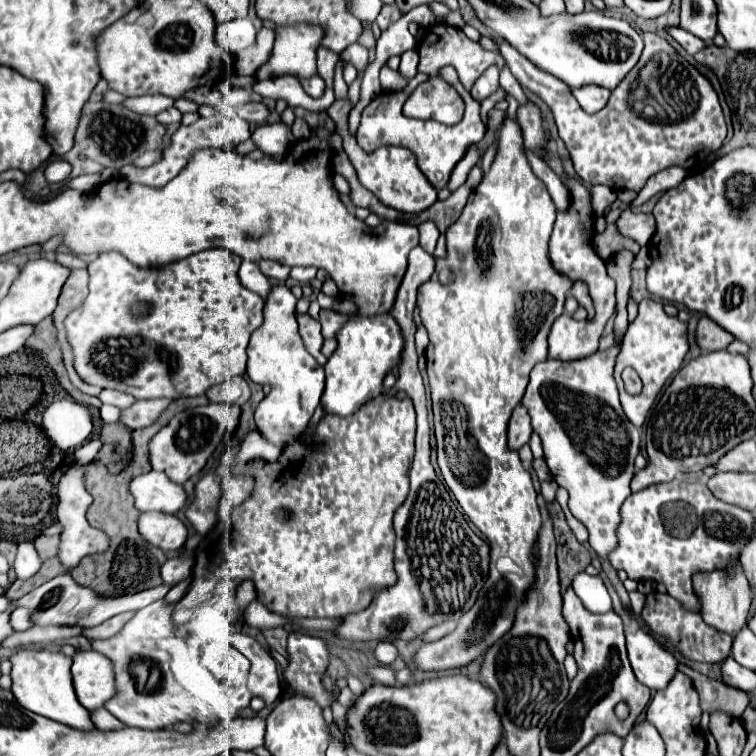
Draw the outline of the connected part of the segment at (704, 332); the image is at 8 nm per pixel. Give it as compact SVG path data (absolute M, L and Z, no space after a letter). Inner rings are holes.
M706 315L700 319L698 323L698 329L696 329L696 339L698 339L698 345L704 349L704 351L718 351L718 349L726 349L734 337L716 325L716 321L708 319Z

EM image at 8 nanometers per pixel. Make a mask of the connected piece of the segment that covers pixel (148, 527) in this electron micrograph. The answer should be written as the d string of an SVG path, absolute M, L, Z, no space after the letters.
M140 511L138 527L148 543L164 551L178 551L188 539L188 527L176 515L168 513Z

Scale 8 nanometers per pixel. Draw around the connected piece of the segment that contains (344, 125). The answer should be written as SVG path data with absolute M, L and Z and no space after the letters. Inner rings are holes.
M348 97L338 99L332 103L332 107L328 109L330 119L336 123L336 133L342 137L344 141L344 151L348 153L352 165L358 171L360 183L364 183L364 187L368 187L384 205L398 209L398 211L406 211L406 213L420 213L424 209L428 209L436 199L436 189L428 183L426 175L420 171L418 163L416 163L416 155L412 155L412 151L406 151L404 147L380 147L372 153L366 153L354 139L354 135L348 131L348 113L352 109L352 103Z

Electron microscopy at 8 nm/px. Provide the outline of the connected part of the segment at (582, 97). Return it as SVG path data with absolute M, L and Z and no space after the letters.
M580 87L580 89L574 89L572 93L586 113L600 111L610 99L610 91L602 87Z

